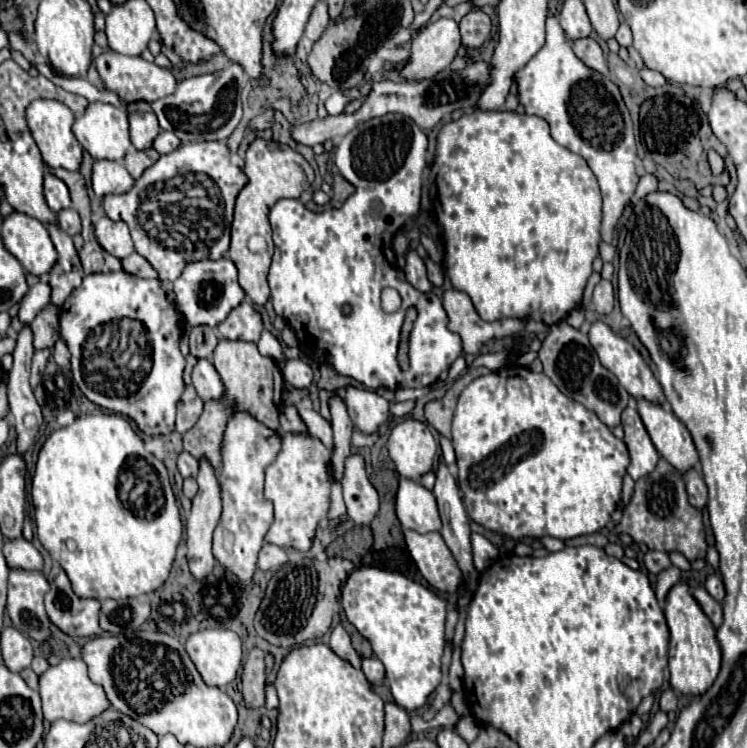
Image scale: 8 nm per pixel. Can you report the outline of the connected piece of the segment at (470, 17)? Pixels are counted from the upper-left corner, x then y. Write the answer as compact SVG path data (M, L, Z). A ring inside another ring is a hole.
M471 11L459 21L459 31L461 31L461 43L465 47L477 49L483 45L483 41L491 35L491 17L483 11Z

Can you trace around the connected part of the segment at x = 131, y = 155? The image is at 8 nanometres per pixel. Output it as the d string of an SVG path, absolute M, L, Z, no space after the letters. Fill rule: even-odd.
M131 149L131 151L125 155L123 163L125 163L125 169L131 173L131 177L133 177L133 179L139 179L139 175L141 175L147 167L151 167L151 165L155 163L155 159L153 159L147 151Z

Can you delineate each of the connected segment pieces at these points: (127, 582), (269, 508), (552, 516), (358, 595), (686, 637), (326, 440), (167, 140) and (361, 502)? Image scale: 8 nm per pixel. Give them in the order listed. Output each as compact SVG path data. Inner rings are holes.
M97 413L79 417L71 425L53 431L39 451L31 483L31 501L41 545L49 551L51 559L65 569L79 597L93 597L99 601L139 597L155 591L169 577L183 533L179 507L163 461L145 451L143 439L123 417ZM129 459L143 463L143 487L133 487L127 493L127 501L123 501L119 497L119 473Z
M235 411L223 431L223 463L219 471L223 513L213 535L213 555L243 583L249 583L257 565L257 553L265 541L265 533L273 523L273 505L263 495L265 469L281 451L281 437L269 427L263 427L251 413Z
M525 367L499 369L473 379L459 395L451 441L459 467L457 481L469 517L487 531L513 539L571 539L601 531L621 497L621 483L629 465L625 443L593 411L565 397L545 373L533 373Z
M361 567L349 575L341 603L347 619L369 639L375 657L385 665L385 679L395 703L407 711L423 707L441 679L447 615L445 601L402 573Z
M679 581L671 587L667 593L665 603L665 617L671 631L669 641L669 671L671 671L671 687L679 689L683 695L701 695L705 693L721 667L721 649L715 639L715 627L695 601L695 597L689 593L687 581Z
M301 409L301 417L307 423L309 433L313 437L317 437L333 453L333 447L335 445L333 445L333 431L331 431L329 421L325 421L317 411L307 411L307 409Z
M161 131L153 143L153 147L157 149L159 155L165 155L165 153L171 153L173 149L177 149L181 145L181 139L171 135L169 131Z
M351 453L345 459L341 485L343 501L351 521L355 521L355 525L369 525L379 511L379 495L367 477L363 455Z

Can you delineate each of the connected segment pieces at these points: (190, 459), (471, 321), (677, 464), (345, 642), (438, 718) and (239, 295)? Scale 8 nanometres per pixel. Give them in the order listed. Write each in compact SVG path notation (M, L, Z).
M183 451L183 453L179 455L177 467L179 467L179 473L181 473L183 477L197 477L197 471L199 471L199 461L197 461L193 455L189 455L187 451Z
M455 289L443 293L443 307L449 315L449 329L459 333L463 339L465 353L477 353L487 341L515 335L525 327L521 319L503 319L495 323L479 319L471 299Z
M637 399L637 411L651 435L655 449L677 471L689 471L699 463L699 453L693 445L691 433L669 409L645 399Z
M337 625L333 631L331 631L331 641L329 641L329 647L345 661L349 661L355 669L361 669L361 657L355 653L353 645L351 645L351 639L347 635L347 631L343 629L343 625Z
M447 703L431 721L435 721L435 727L433 729L437 729L437 727L453 727L455 723L457 723L457 719L459 719L459 715L453 711L453 707Z
M227 257L219 261L207 259L207 261L189 263L185 271L173 281L173 293L179 311L185 315L191 327L195 325L217 327L245 299L245 291L237 281L237 267Z

